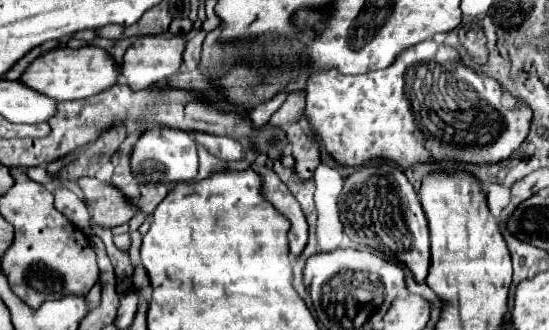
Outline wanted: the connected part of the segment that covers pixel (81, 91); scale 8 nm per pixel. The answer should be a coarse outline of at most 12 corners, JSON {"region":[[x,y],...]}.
{"region":[[96,46],[50,50],[20,82],[52,100],[80,100],[118,82]]}

